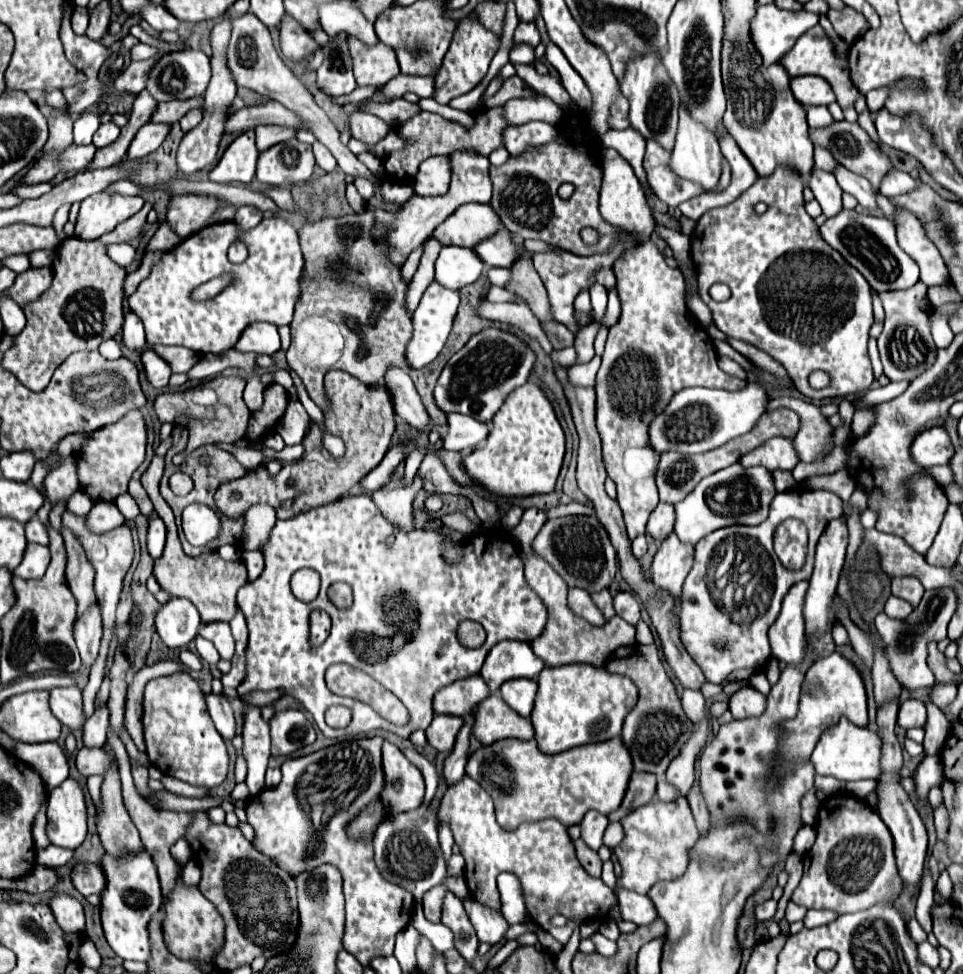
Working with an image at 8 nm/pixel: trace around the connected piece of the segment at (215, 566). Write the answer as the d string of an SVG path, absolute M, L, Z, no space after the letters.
M149 495L157 515L167 525L167 545L159 559L155 559L155 577L161 589L165 589L171 597L185 597L189 599L201 613L201 621L231 621L235 615L235 595L239 587L247 583L247 569L243 561L223 561L217 553L207 553L201 557L185 555L181 541L177 537L177 525L171 507L163 501L161 495Z

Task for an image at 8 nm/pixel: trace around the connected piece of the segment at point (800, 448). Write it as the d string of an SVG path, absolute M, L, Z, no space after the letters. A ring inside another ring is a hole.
M779 397L767 403L767 411L779 407L793 409L801 417L801 429L797 433L797 441L793 441L799 459L803 463L811 463L819 453L825 453L827 441L833 441L833 427L819 413L819 407L795 397Z

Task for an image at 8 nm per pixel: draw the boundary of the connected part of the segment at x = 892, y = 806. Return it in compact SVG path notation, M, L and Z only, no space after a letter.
M891 699L887 701L879 711L877 711L877 725L879 725L879 737L883 739L883 777L879 779L879 815L883 819L883 823L889 827L893 841L895 841L895 859L897 859L897 871L901 875L901 879L905 883L917 883L921 879L921 871L923 871L923 861L927 855L927 831L925 825L915 809L915 805L911 803L909 795L901 789L899 785L899 775L897 769L903 765L903 757L901 757L901 745L893 733L895 723L897 723L897 709L899 709L899 699Z

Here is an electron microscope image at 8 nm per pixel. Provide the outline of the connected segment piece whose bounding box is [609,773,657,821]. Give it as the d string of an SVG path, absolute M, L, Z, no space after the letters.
M633 773L629 781L629 789L625 793L625 799L617 811L609 815L609 821L621 821L627 813L647 805L651 799L655 799L657 781L651 773Z

